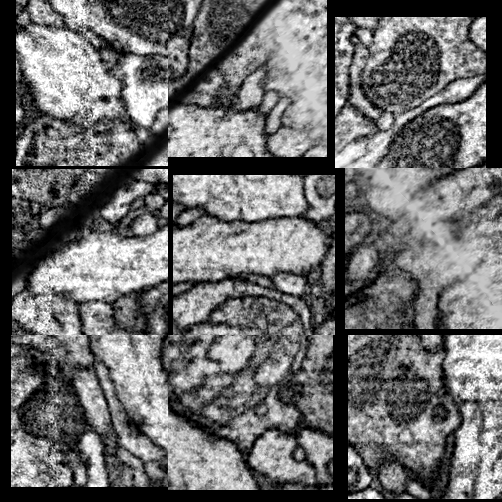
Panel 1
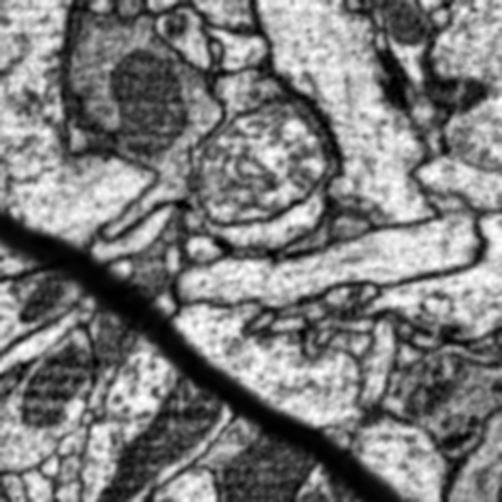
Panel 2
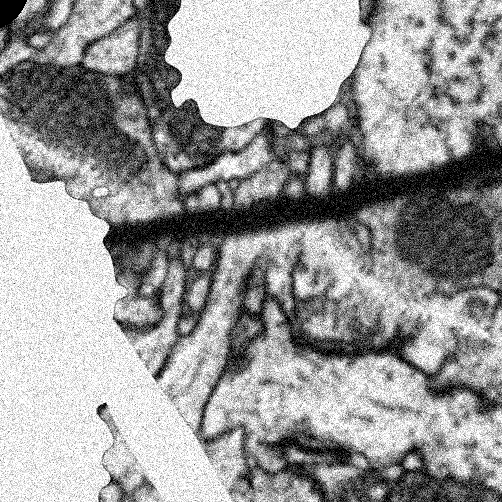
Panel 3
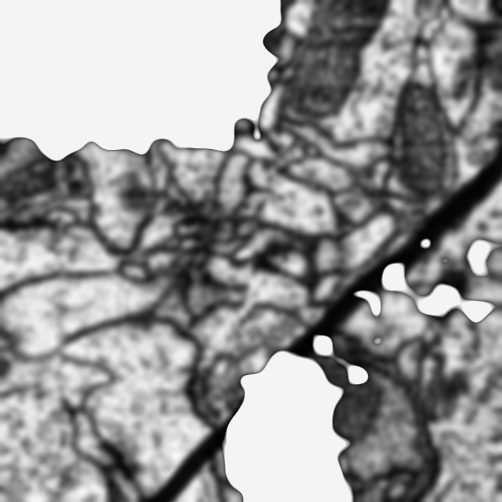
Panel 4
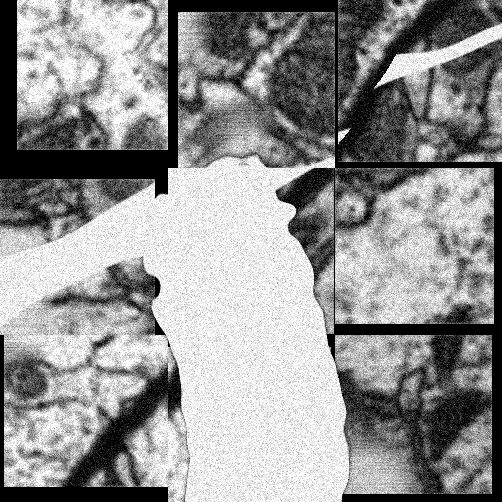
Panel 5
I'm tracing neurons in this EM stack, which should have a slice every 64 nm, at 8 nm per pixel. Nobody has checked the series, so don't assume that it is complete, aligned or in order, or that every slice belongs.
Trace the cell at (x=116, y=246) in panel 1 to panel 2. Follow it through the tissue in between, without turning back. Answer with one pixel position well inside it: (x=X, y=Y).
(x=384, y=255)

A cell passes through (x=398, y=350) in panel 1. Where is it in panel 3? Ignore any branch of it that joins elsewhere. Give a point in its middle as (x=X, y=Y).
(x=425, y=239)

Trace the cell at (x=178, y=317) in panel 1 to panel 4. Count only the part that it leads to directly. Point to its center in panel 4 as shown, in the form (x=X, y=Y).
(x=226, y=329)

